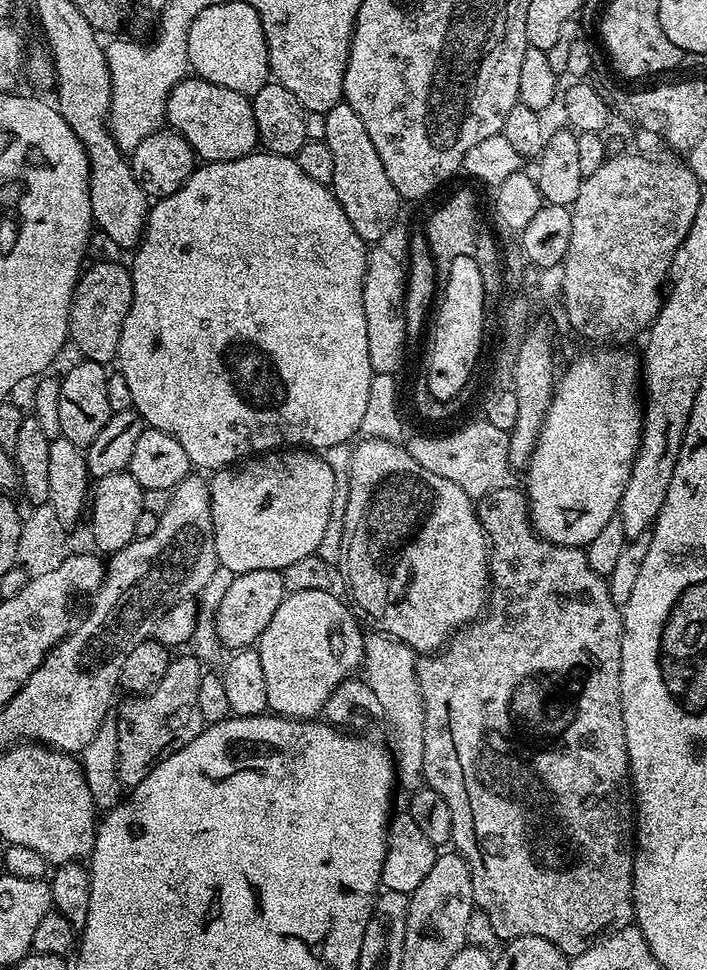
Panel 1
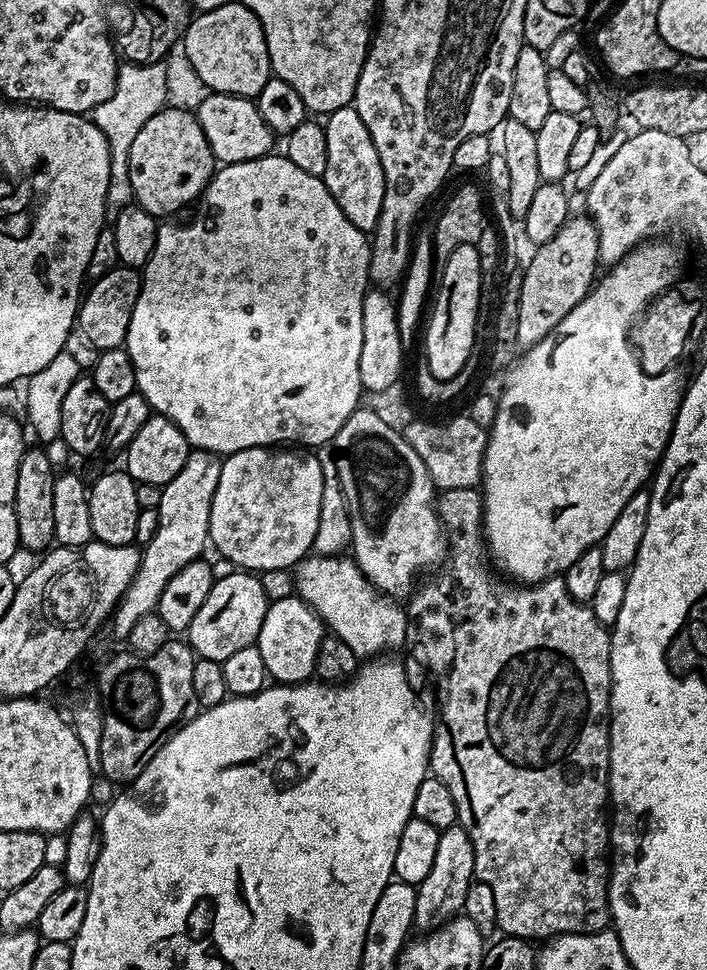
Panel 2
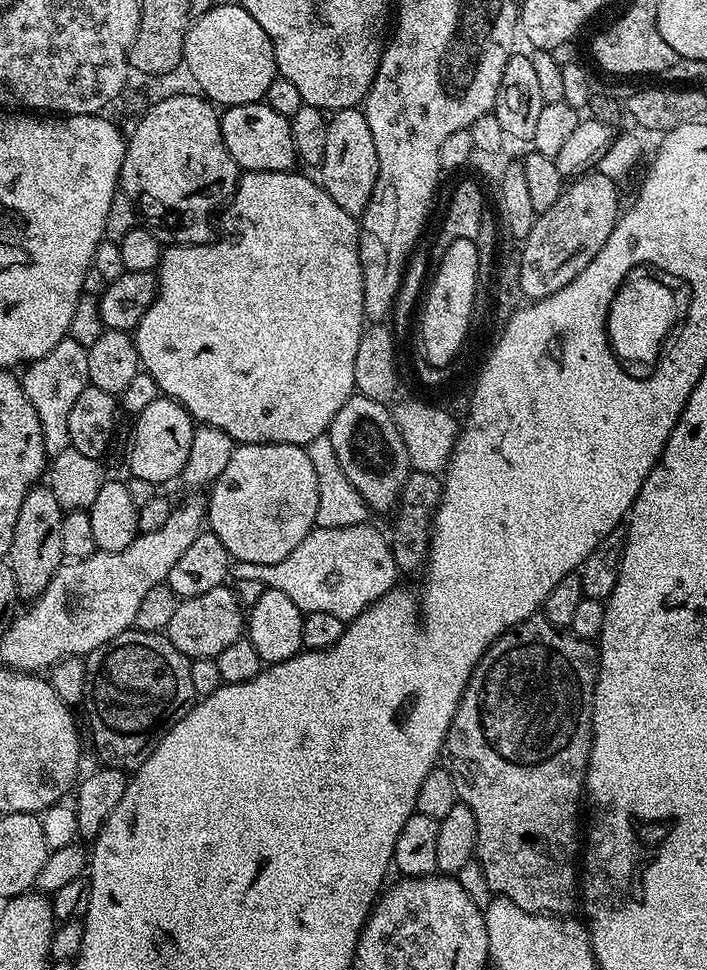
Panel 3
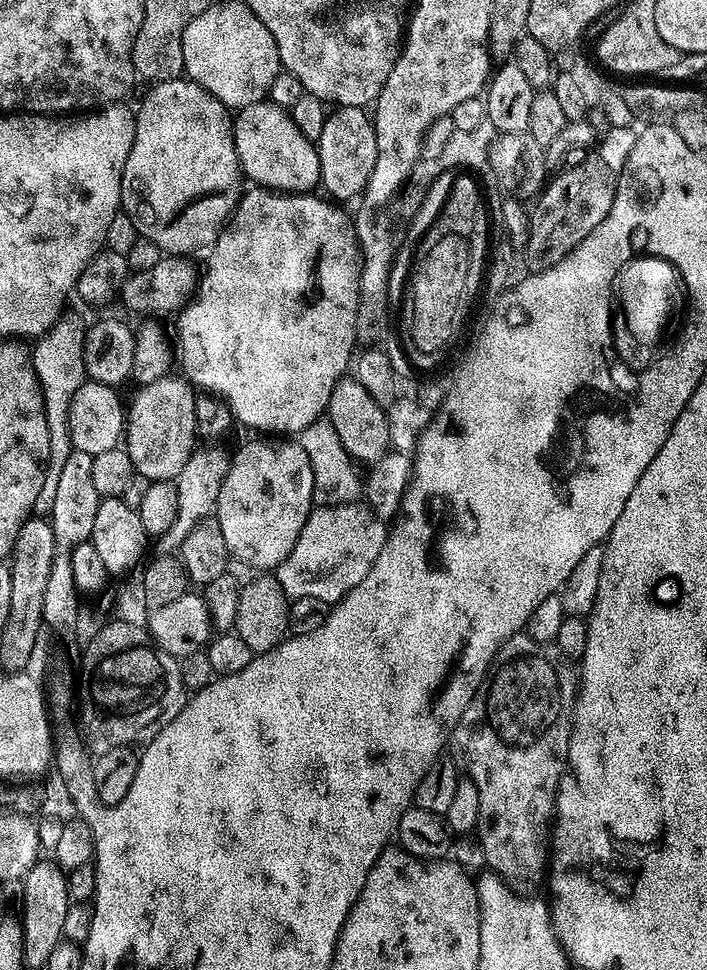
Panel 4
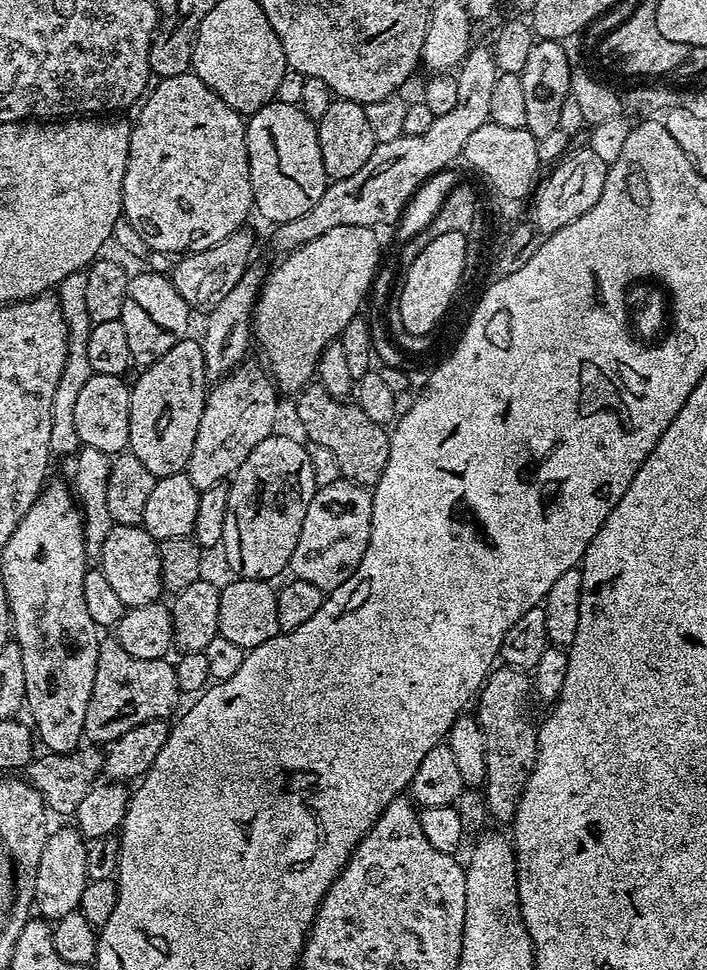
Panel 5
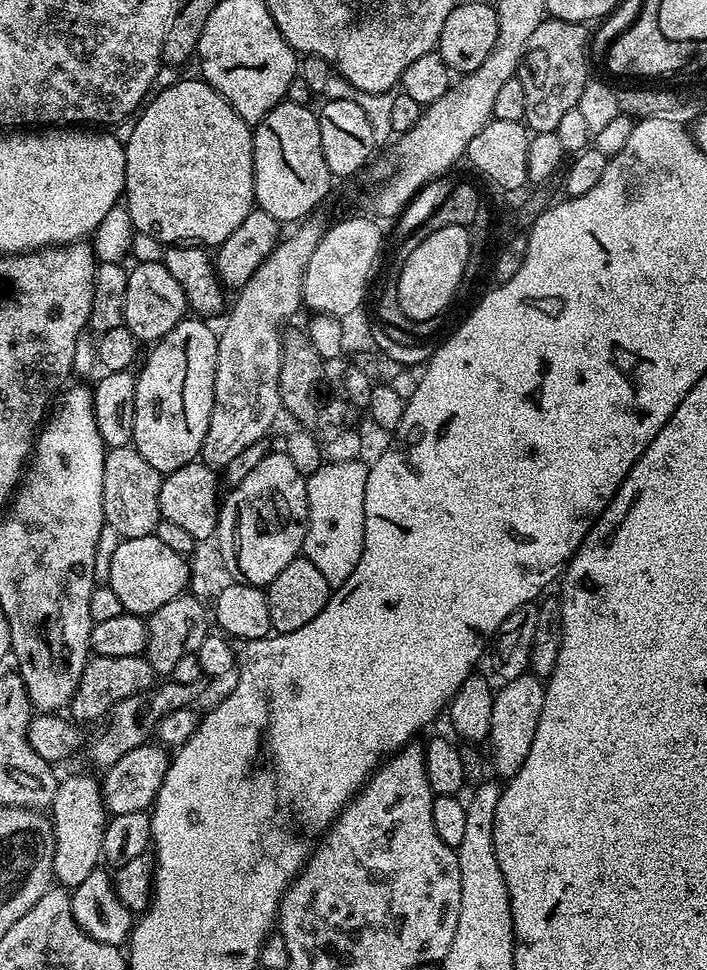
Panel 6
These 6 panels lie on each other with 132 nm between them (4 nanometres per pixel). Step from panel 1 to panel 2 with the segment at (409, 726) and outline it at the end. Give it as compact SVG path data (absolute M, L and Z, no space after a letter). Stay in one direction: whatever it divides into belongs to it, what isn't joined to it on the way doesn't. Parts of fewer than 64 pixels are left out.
M309 554L298 565L298 595L319 615L331 635L342 638L357 658L376 658L387 648L396 648L410 636L410 617L395 599L384 595L362 574L347 555Z

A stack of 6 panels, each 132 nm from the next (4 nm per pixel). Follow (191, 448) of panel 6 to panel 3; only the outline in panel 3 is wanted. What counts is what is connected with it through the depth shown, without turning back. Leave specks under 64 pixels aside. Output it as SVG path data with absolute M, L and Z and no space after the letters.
M161 398L150 402L146 410L136 417L136 429L132 432L132 449L128 452L128 468L131 475L142 482L157 486L168 484L179 477L190 454L190 438L194 421L178 400Z

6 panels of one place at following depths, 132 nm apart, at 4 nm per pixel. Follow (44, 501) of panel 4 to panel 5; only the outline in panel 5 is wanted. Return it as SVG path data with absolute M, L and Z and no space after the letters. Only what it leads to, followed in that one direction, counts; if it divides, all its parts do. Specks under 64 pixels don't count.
M87 269L71 272L56 288L56 297L62 310L63 320L66 322L68 334L66 366L63 367L62 378L59 379L52 407L50 446L53 455L57 457L59 455L73 457L82 446L78 434L74 430L74 405L79 391L94 374L87 355L87 343L93 323L86 307L86 274Z

